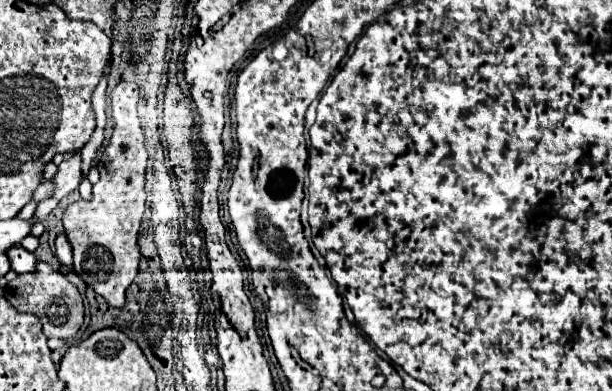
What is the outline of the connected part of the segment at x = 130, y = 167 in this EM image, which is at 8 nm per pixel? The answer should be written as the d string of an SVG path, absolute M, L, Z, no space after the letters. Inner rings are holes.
M121 81L111 91L109 105L115 127L109 145L97 163L101 179L93 185L93 195L89 201L79 199L63 213L65 235L73 247L73 269L113 307L121 307L125 303L125 289L133 283L141 257L137 235L145 211L147 151L137 117L137 99L139 95L135 83Z

